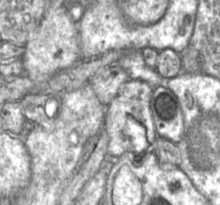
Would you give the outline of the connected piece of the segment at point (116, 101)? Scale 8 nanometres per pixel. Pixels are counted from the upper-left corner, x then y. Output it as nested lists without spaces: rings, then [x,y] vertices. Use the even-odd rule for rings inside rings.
[[[127,80],[119,89],[116,97],[105,108],[104,127],[108,133],[108,155],[120,157],[133,152],[137,157],[153,152],[158,137],[150,102],[153,88],[142,80]]]

